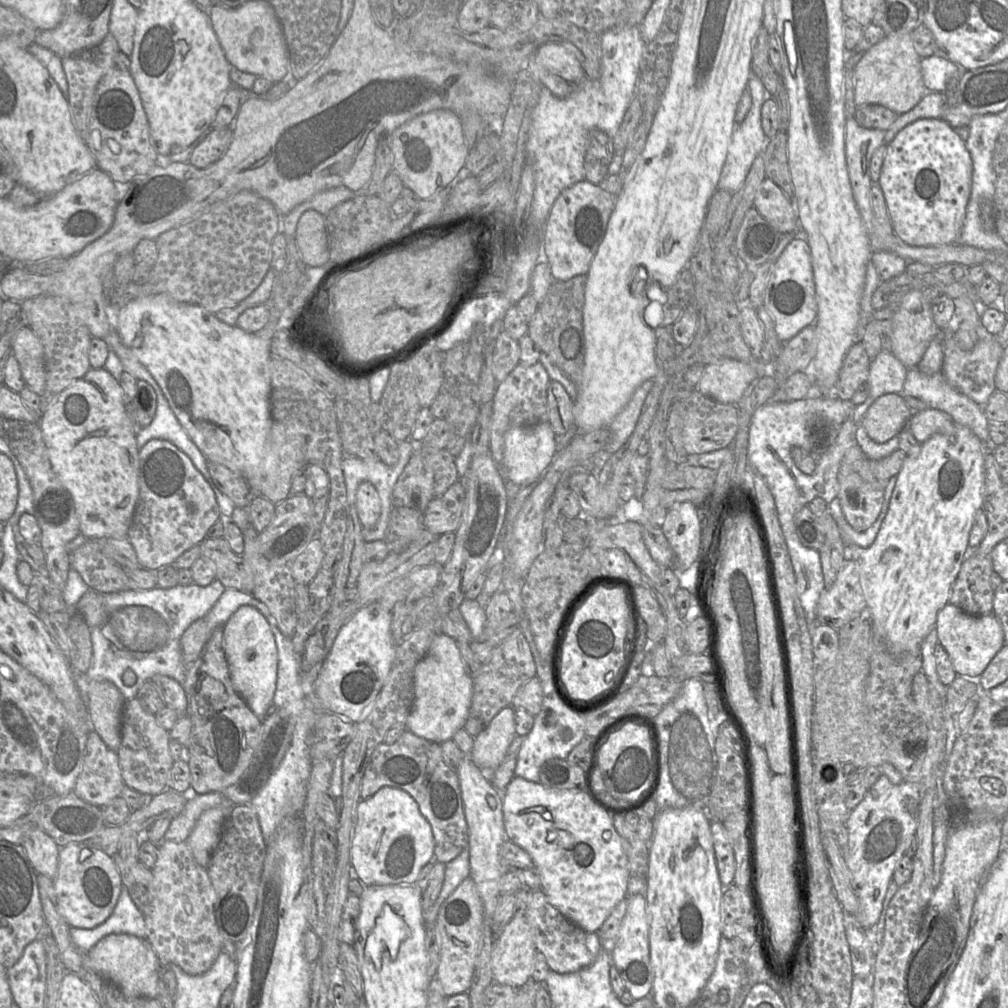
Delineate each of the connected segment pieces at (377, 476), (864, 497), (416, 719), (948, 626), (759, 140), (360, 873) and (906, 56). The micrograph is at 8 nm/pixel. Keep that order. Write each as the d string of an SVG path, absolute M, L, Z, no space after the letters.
M411 439L398 441L400 457L396 464L386 465L379 457L362 459L344 451L343 472L347 488L348 504L357 505L357 489L363 481L371 482L377 489L383 511L383 529L389 522L388 495L392 494L399 476L418 445Z
M856 442L846 451L838 472L837 497L846 521L856 531L864 531L876 521L884 500L884 490L875 489L859 475L860 464L865 459L868 458Z
M439 634L433 639L427 654L414 668L414 701L405 729L439 744L452 739L466 722L472 692L473 681L465 671L457 641Z
M946 603L937 613L934 628L937 631L938 643L948 653L959 676L980 677L1005 645L1002 626L993 613L971 615L951 603Z
M751 67L751 74L750 74L750 78L748 81L747 89L749 90L749 92L751 94L752 105L751 105L751 108L750 108L748 114L746 115L745 119L744 119L744 121L733 131L730 143L728 145L727 157L726 157L725 163L723 165L721 175L720 175L718 184L717 184L717 187L719 189L726 190L728 192L732 192L732 193L736 193L737 190L740 189L740 187L742 186L742 184L744 183L744 181L747 177L747 174L751 168L753 161L759 154L761 154L765 151L766 146L768 145L768 140L770 140L765 135L765 133L762 129L761 107L762 107L763 103L766 100L769 100L770 98L772 98L772 96L770 95L768 90L765 88L761 79L752 72L752 67Z
M383 786L375 794L367 799L361 799L357 805L357 819L353 831L352 842L351 842L351 866L355 871L357 877L364 884L364 886L375 886L375 885L399 885L399 884L414 884L420 871L430 861L434 860L434 847L435 841L433 837L432 828L429 822L421 814L419 806L414 798L404 790Z
M910 34L886 35L867 50L854 67L856 105L877 104L899 115L910 111L926 93L920 62Z

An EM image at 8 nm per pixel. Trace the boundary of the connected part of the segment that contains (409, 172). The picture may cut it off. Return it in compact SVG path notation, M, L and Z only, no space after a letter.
M433 110L407 121L390 134L390 148L393 154L393 171L403 181L404 186L413 190L420 199L427 199L453 182L459 171L465 166L469 155L461 119L453 111Z

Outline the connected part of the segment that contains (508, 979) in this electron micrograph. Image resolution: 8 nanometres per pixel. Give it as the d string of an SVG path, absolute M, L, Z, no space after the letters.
M525 916L513 918L495 937L491 951L493 981L519 988L531 978L536 953Z

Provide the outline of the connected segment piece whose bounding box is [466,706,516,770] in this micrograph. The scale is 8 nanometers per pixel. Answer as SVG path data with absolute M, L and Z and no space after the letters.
M506 706L474 737L472 750L466 755L483 770L494 770L506 758L515 735L514 708Z

